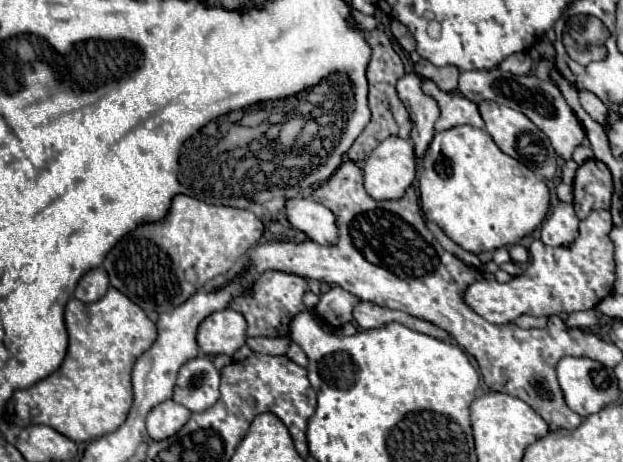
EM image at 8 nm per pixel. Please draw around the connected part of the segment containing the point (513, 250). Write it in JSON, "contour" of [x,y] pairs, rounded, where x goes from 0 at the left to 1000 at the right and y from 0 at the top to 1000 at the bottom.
{"contour":[[[822,530],[815,543],[819,543],[819,556],[822,556],[822,565],[828,565],[828,569],[838,569],[838,574],[844,574],[844,569],[848,569],[848,561],[851,561],[851,552],[848,552],[844,535],[838,535],[838,530]]]}

